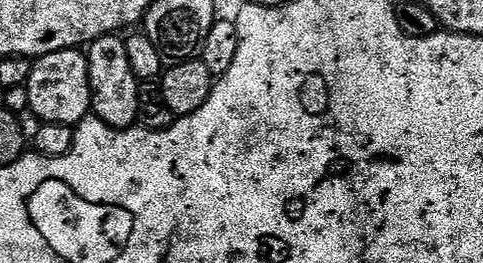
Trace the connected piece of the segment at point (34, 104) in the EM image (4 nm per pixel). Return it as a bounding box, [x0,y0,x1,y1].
[26,48,92,126]

